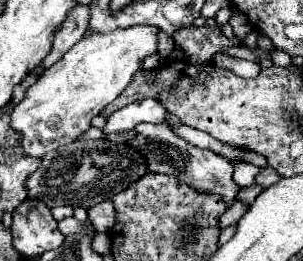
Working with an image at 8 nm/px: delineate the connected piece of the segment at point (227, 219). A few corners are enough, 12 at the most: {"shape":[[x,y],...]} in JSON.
{"shape":[[236,201],[220,217],[220,229],[236,225],[248,207]]}

